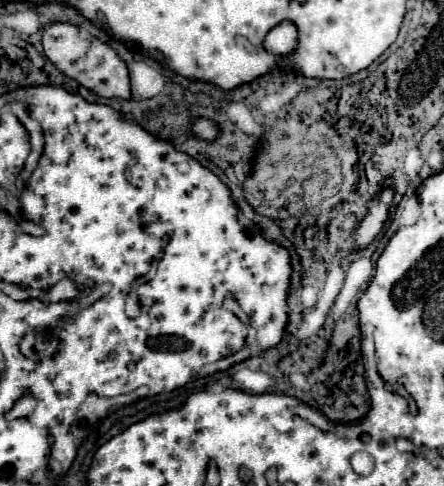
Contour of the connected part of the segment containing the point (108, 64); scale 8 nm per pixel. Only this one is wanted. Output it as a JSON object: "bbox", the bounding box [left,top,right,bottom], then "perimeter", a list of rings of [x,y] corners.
{"bbox":[42,23,130,99],"perimeter":[[[70,23],[50,25],[42,35],[42,45],[44,45],[46,57],[56,65],[58,71],[78,81],[82,87],[90,89],[98,97],[130,99],[130,77],[128,77],[126,63],[116,55],[116,51],[110,45],[98,39],[90,39],[90,41],[80,39],[78,29]]]}

